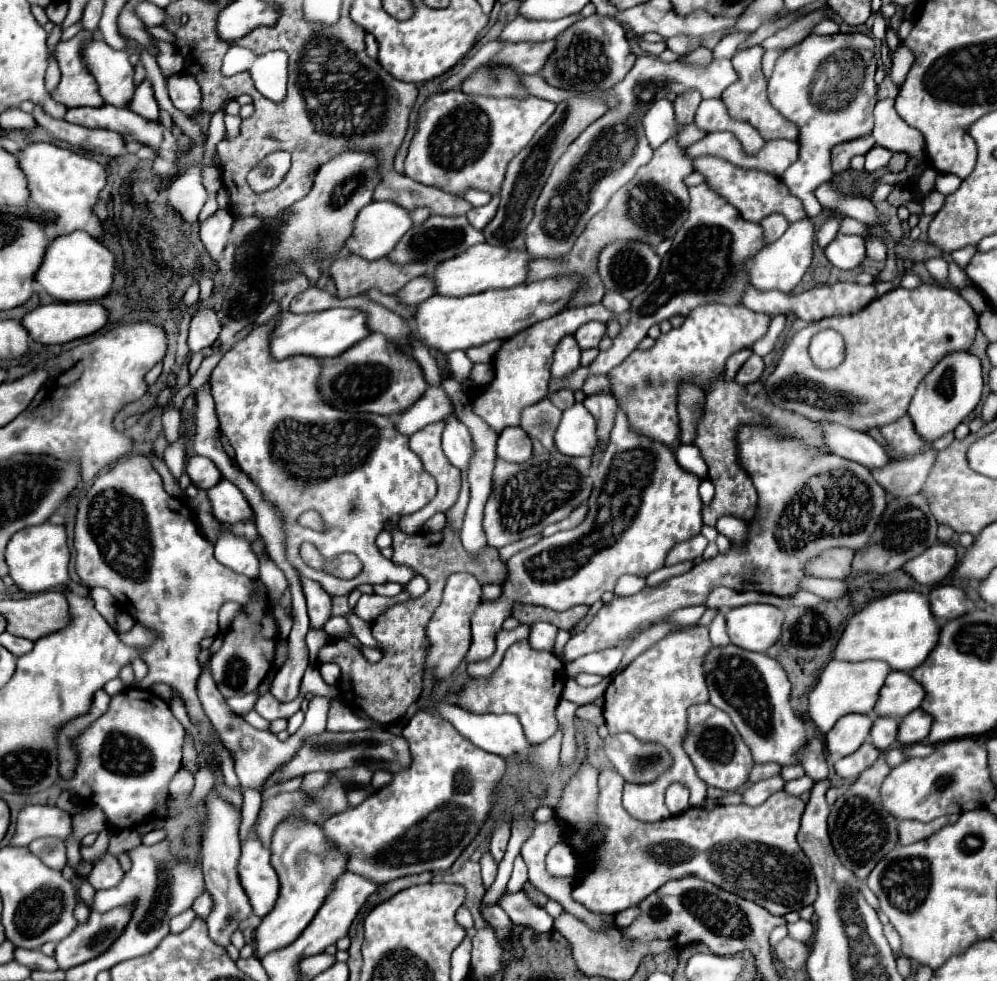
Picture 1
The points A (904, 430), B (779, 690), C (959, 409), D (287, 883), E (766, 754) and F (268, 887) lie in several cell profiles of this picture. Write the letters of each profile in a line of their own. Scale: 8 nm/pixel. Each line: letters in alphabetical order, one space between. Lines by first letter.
A
B E
C
D
F

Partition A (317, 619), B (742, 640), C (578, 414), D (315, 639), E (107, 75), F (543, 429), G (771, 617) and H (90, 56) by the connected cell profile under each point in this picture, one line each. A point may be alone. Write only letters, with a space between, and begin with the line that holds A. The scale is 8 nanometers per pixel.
A
B G
C
D
E H
F

